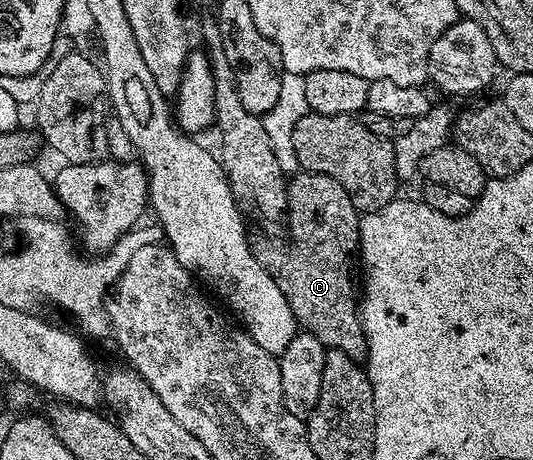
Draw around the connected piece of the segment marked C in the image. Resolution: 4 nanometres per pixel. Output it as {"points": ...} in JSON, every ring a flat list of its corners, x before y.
{"points":[[305,171,295,172,295,177,292,176,288,181,288,221,290,217,290,246,287,249,274,249,271,253,261,254,260,260,263,265,265,265,267,271,272,275,272,279,276,279,276,287,280,287,280,291,284,291,284,299,288,299,288,307,292,307,292,315,297,319,299,326,305,332,311,333,312,335,316,335,316,339,320,339,320,343,326,346,327,349,335,349,336,351,344,351,344,355,348,355,349,357,353,357,355,359,365,358,366,355,366,332,364,331,364,327,362,326,362,311,360,308,360,285,356,280,354,282,354,273,356,277,356,258,360,253,360,246,358,244,358,222,360,220,360,211,354,204,352,203,352,199,348,195,348,191,344,191,344,187,340,187,340,183,336,183,336,179,332,179,328,175,320,175,319,173,307,173]]}

